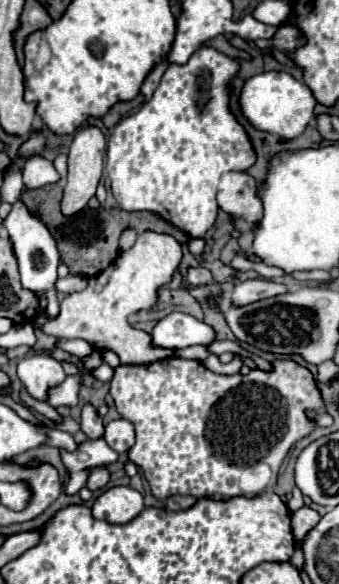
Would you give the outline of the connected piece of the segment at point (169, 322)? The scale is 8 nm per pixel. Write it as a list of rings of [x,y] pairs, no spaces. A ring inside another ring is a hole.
[[[170,312],[154,326],[150,338],[152,338],[150,344],[156,348],[180,350],[194,344],[208,346],[214,340],[214,330],[188,314]]]

